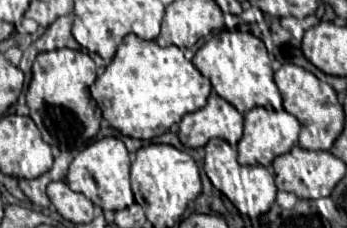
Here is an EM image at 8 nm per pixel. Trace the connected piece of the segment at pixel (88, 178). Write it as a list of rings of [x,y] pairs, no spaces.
[[[105,137],[99,141],[93,141],[91,145],[87,145],[69,165],[67,171],[67,185],[73,191],[83,193],[87,199],[93,201],[93,205],[101,207],[103,211],[119,211],[125,209],[135,201],[135,195],[131,193],[131,185],[129,185],[129,151],[125,147],[125,143],[117,137]]]

